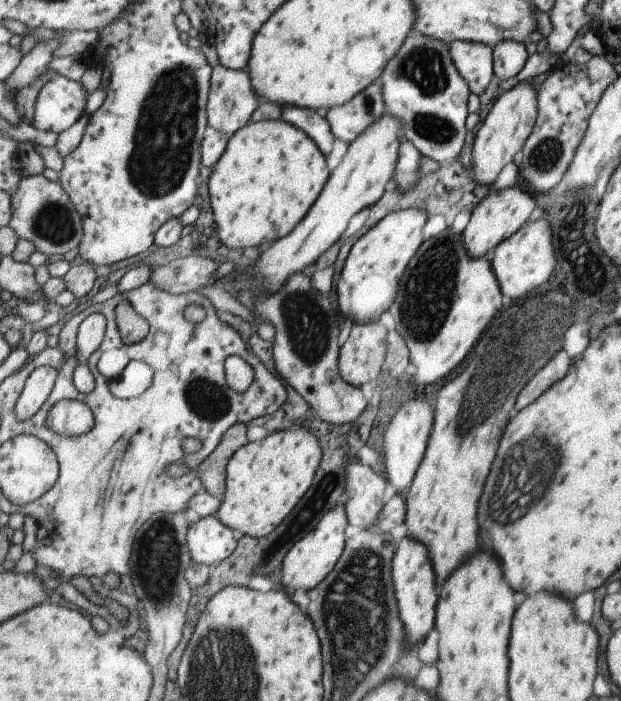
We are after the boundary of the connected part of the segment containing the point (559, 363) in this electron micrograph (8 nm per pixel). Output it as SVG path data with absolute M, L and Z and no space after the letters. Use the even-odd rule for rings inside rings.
M563 350L561 354L557 354L553 358L553 362L549 362L549 366L545 366L541 370L541 374L537 374L529 386L521 392L521 396L517 401L517 410L527 408L532 402L541 398L556 382L567 376L567 370L571 366L571 358L567 356L567 352Z

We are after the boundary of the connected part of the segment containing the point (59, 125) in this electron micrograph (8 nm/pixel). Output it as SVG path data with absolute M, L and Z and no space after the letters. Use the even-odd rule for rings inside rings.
M54 76L39 91L31 124L45 132L68 131L87 112L89 95L80 81Z

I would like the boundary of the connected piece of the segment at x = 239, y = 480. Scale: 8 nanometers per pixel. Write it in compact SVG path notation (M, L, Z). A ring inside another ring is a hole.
M307 424L301 425L300 429L291 427L275 430L260 441L253 441L242 446L229 461L226 497L216 515L227 526L233 530L240 530L245 535L249 534L255 538L270 535L291 516L293 510L303 500L305 493L312 488L323 457L324 450L320 438Z

